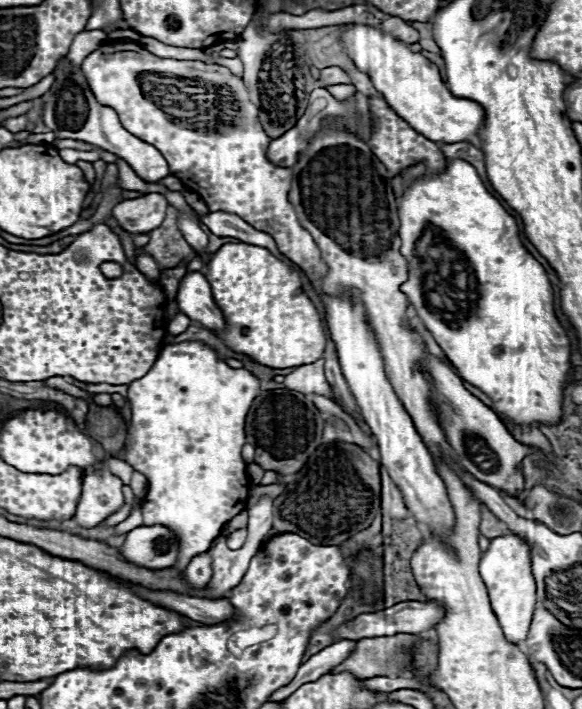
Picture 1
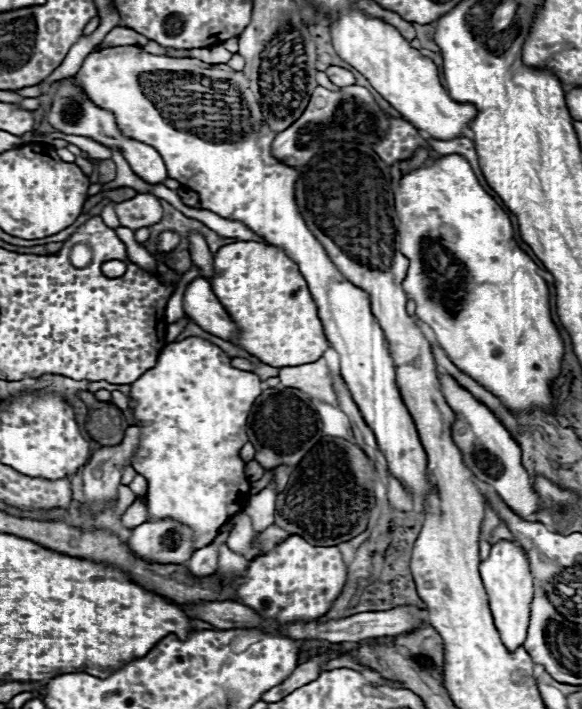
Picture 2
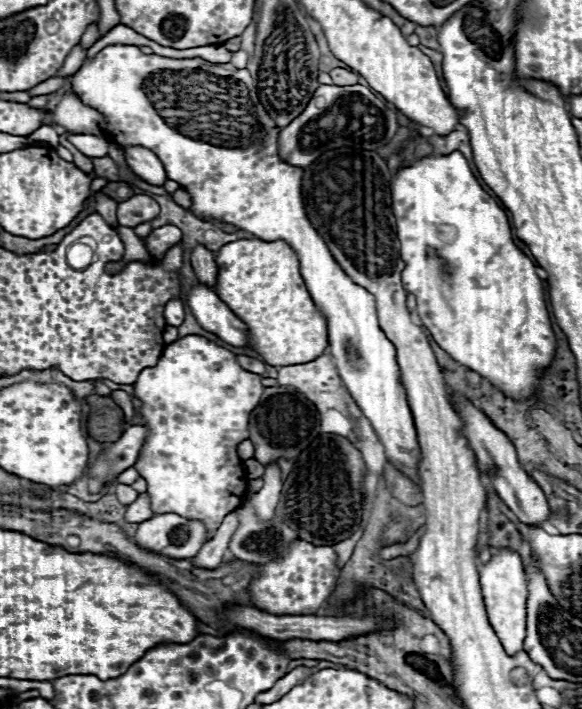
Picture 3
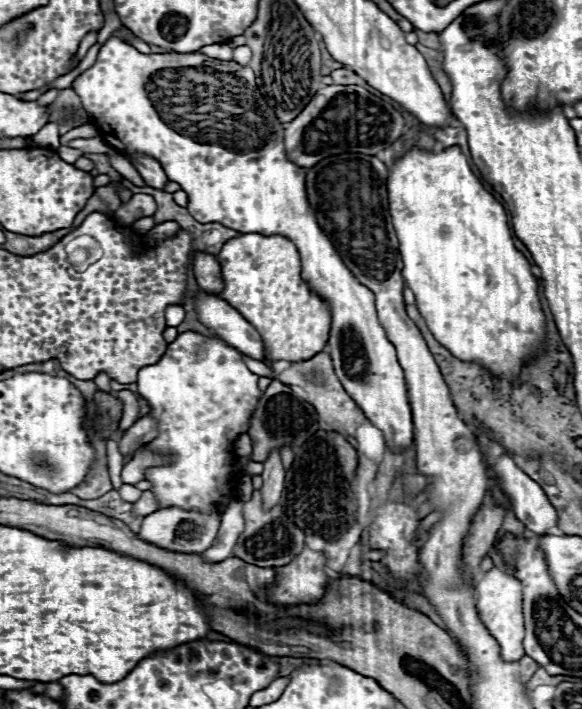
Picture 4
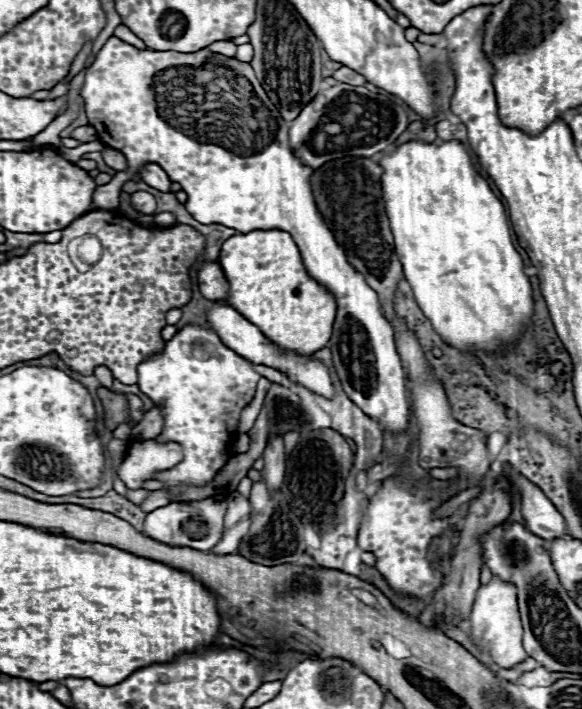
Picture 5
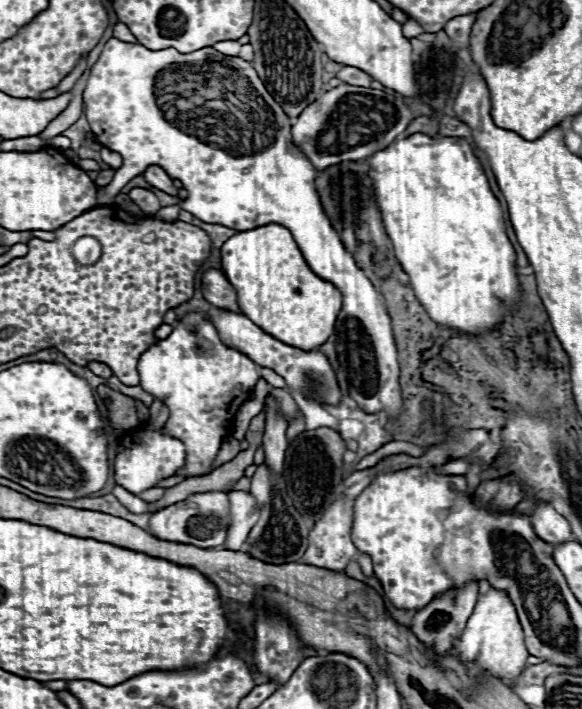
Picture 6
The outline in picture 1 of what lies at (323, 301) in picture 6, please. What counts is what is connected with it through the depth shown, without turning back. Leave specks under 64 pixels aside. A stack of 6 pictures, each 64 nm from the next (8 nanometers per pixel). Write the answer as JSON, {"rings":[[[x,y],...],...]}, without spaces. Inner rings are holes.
{"rings":[[[246,242],[224,244],[218,252],[214,252],[208,264],[206,278],[212,286],[214,300],[228,322],[228,328],[216,336],[222,342],[226,342],[234,352],[246,354],[268,368],[296,368],[304,362],[316,362],[322,358],[322,352],[326,348],[326,336],[322,330],[318,310],[304,292],[300,274],[290,264],[276,258],[270,250]]]}

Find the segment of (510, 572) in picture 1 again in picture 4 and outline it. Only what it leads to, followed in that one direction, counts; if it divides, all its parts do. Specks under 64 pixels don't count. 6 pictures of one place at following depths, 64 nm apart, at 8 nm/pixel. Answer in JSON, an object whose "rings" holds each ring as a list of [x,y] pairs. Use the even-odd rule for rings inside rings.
{"rings":[[[492,568],[476,584],[474,598],[476,598],[478,618],[486,626],[490,636],[496,638],[496,642],[500,646],[502,660],[504,662],[520,660],[524,656],[524,648],[522,648],[524,620],[522,620],[522,586],[520,586],[520,582],[512,574],[500,570],[500,568]]]}

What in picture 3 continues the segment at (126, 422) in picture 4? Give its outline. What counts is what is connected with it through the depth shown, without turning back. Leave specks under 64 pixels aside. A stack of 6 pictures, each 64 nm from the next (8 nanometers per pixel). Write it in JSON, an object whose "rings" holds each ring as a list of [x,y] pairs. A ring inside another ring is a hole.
{"rings":[[[114,390],[112,394],[110,394],[114,400],[116,400],[116,404],[124,410],[124,420],[126,422],[130,422],[132,420],[132,416],[134,416],[134,404],[132,404],[132,396],[128,394],[128,392],[124,392],[124,390]]]}

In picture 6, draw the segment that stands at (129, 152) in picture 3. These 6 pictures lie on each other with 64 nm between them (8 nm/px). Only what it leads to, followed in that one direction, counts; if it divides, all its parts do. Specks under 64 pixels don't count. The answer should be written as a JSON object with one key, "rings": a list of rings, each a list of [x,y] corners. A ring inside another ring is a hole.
{"rings":[[[148,166],[148,170],[142,174],[146,178],[148,184],[152,184],[154,188],[170,194],[170,196],[178,196],[178,190],[172,184],[172,178],[160,168],[160,166]]]}

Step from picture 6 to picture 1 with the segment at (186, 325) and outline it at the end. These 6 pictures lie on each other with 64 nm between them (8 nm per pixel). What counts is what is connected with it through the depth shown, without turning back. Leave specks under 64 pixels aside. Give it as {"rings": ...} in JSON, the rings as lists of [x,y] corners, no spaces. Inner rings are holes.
{"rings":[[[198,340],[166,344],[148,374],[128,386],[132,422],[124,460],[148,480],[148,494],[142,500],[144,524],[168,526],[180,538],[182,550],[174,564],[176,570],[184,570],[196,554],[206,552],[214,538],[220,536],[224,524],[246,508],[250,482],[240,450],[246,444],[244,420],[258,392],[260,380],[254,374],[244,368],[230,368],[214,348]]]}

